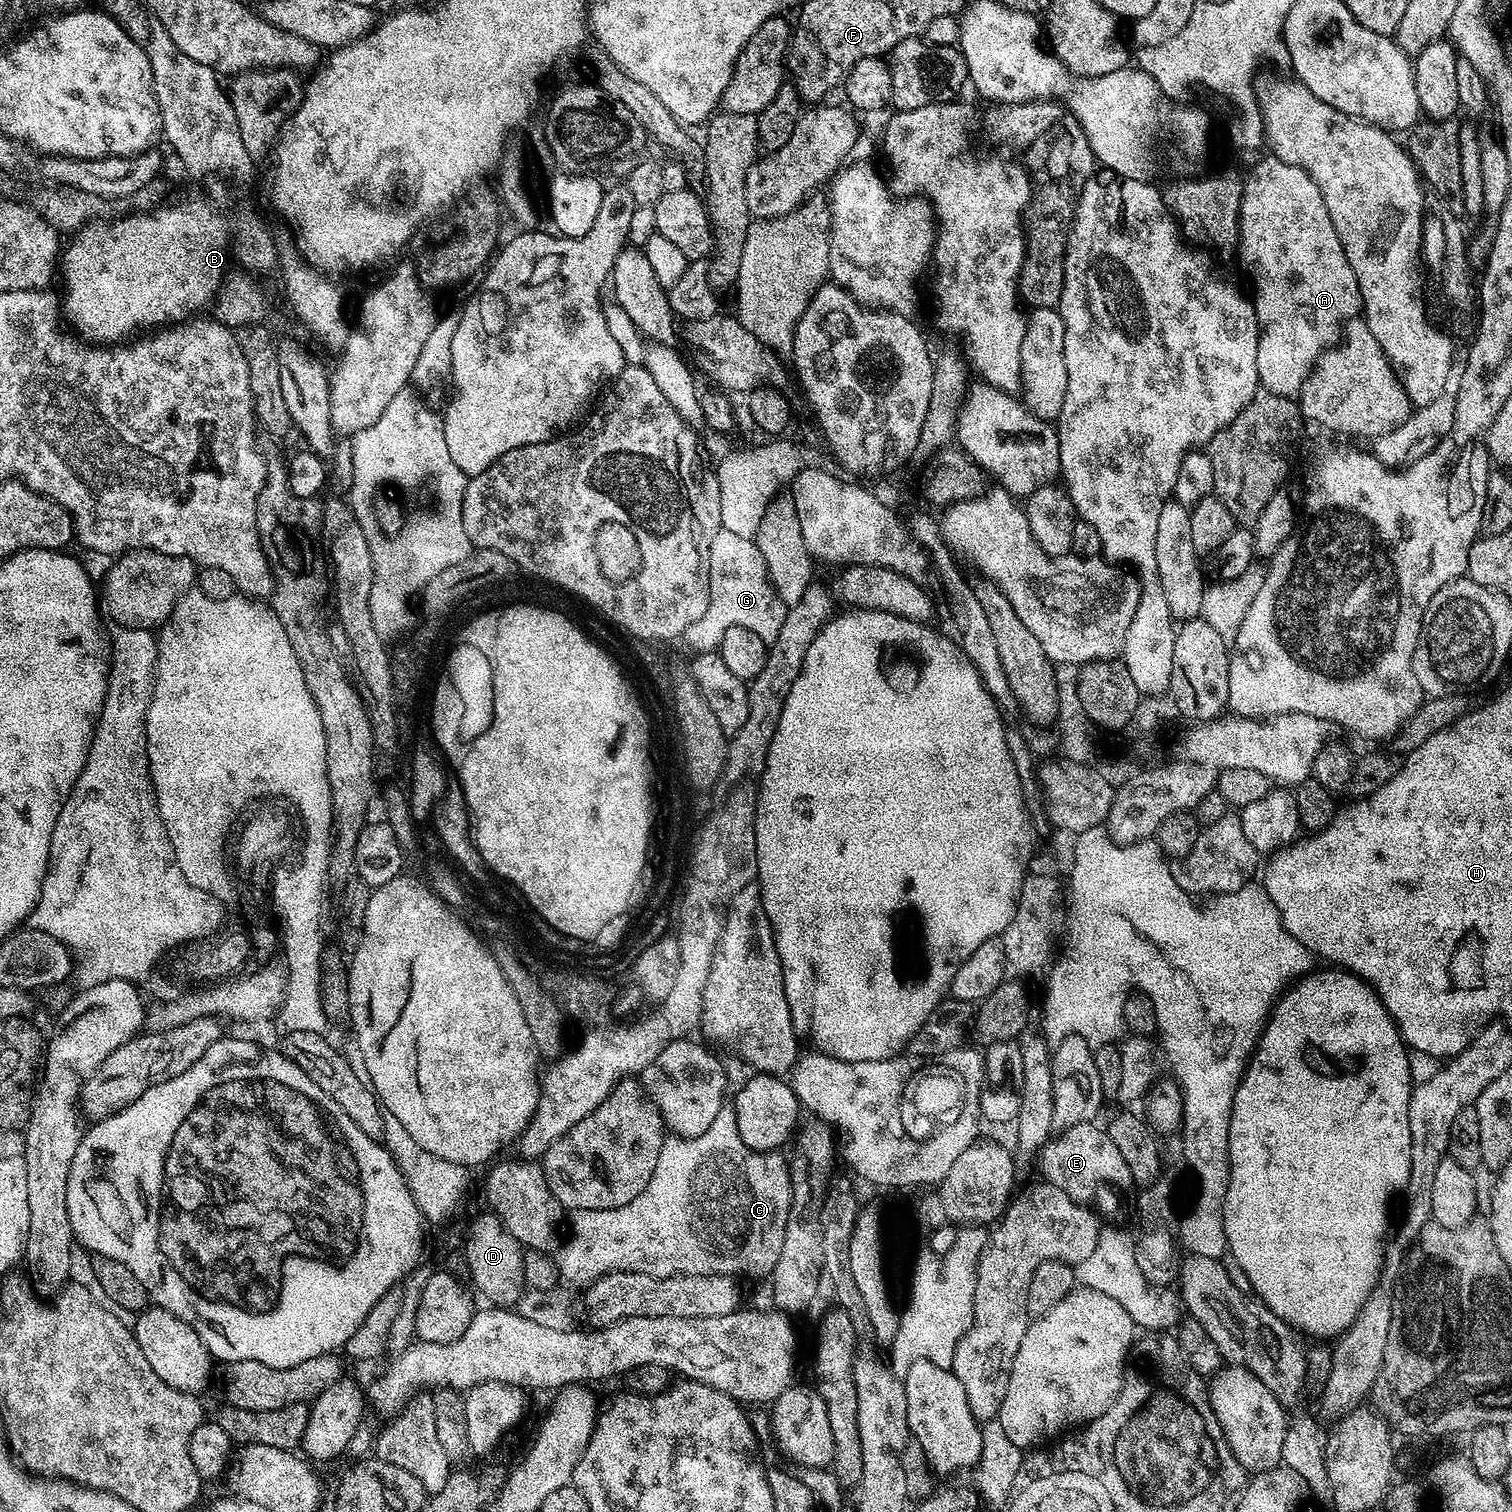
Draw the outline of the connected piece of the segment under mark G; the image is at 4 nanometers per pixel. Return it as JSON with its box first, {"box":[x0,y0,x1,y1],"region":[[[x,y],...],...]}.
{"box":[684,529,784,646],"region":[[[720,529],[708,549],[708,562],[720,572],[710,588],[705,614],[684,632],[686,646],[692,642],[692,632],[720,632],[725,637],[726,630],[732,626],[746,626],[760,634],[766,642],[776,639],[784,621],[783,615],[776,610],[778,600],[776,590],[768,575],[767,564],[751,538],[738,536],[726,529]]]}

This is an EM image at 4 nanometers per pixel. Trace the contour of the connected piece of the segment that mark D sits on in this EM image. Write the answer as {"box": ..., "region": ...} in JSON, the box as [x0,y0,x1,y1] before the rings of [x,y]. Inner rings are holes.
{"box":[462,1214,526,1306],"region":[[[495,1214],[480,1216],[472,1224],[468,1232],[468,1241],[462,1245],[462,1251],[468,1265],[470,1266],[471,1283],[476,1283],[475,1291],[485,1296],[487,1303],[492,1306],[516,1306],[521,1296],[526,1291],[524,1282],[524,1261],[525,1247],[500,1225],[500,1219]]]}

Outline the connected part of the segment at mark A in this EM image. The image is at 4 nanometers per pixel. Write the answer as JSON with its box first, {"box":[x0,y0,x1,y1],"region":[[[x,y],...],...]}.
{"box":[1238,155,1362,397],"region":[[[1265,155],[1265,160],[1260,160],[1252,168],[1248,180],[1243,181],[1243,188],[1239,195],[1240,217],[1239,217],[1239,243],[1238,256],[1248,267],[1248,272],[1252,275],[1252,284],[1256,287],[1254,303],[1256,305],[1256,321],[1260,327],[1260,337],[1258,338],[1258,378],[1260,388],[1265,392],[1273,392],[1279,396],[1295,397],[1300,388],[1304,385],[1304,380],[1312,373],[1316,367],[1316,361],[1324,355],[1325,351],[1341,339],[1342,329],[1349,320],[1357,319],[1361,315],[1362,305],[1360,302],[1360,291],[1358,290],[1358,278],[1356,271],[1350,266],[1346,254],[1342,250],[1342,242],[1338,238],[1338,230],[1334,230],[1334,222],[1330,222],[1330,210],[1326,210],[1326,202],[1318,190],[1318,186],[1298,166],[1290,166],[1290,162],[1282,162],[1277,156]]]}

